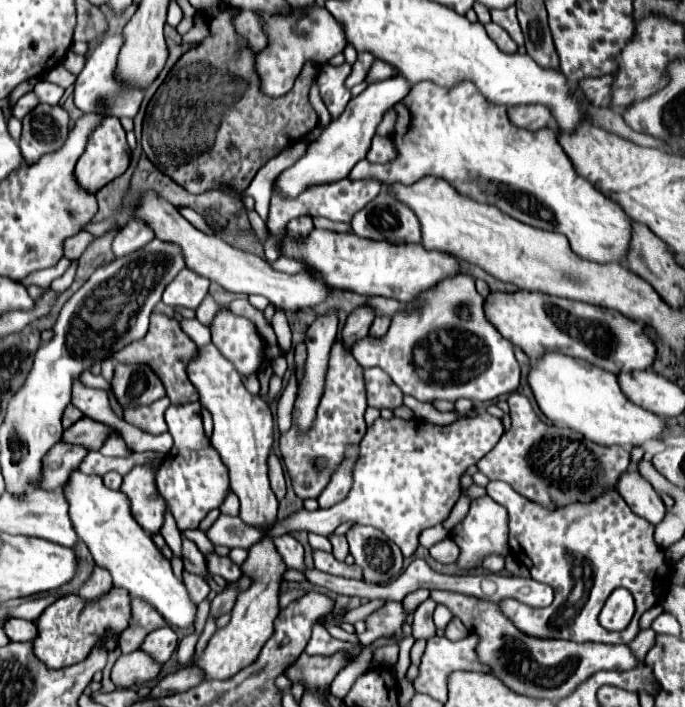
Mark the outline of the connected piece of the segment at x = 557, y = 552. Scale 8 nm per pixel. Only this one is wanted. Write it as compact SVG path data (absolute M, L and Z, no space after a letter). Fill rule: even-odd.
M489 482L487 494L509 512L509 544L519 551L523 565L529 567L533 579L553 586L555 600L547 608L531 608L515 600L503 600L499 606L513 624L537 638L563 638L575 642L603 642L627 644L639 632L639 618L645 610L657 604L669 588L669 564L665 552L655 544L651 522L633 514L615 488L603 492L591 504L571 504L567 508L543 508L533 500L523 498L503 482ZM613 588L627 588L635 600L637 612L629 628L621 632L605 630L597 616L613 592Z

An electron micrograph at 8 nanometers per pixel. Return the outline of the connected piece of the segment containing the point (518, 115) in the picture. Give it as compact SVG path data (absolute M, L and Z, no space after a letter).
M523 106L523 108L509 108L509 118L515 126L527 130L539 130L551 122L551 112L543 106Z

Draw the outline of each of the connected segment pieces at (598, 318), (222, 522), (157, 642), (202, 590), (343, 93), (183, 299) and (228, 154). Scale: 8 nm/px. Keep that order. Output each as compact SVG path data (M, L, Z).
M491 292L483 304L487 320L499 328L499 334L519 346L529 358L547 352L561 352L571 358L587 360L607 372L647 370L655 362L655 346L635 320L621 316L617 310L591 306L543 292Z
M221 514L215 524L205 530L205 536L213 546L221 544L227 548L251 548L251 544L259 542L263 534L259 528L247 526L239 516Z
M165 626L155 632L149 632L141 644L141 650L147 652L151 658L155 658L159 664L165 664L169 660L169 656L175 652L177 642L179 640L177 640L175 632L169 626Z
M183 572L183 578L185 578L187 592L191 592L191 600L195 600L197 604L203 602L203 600L207 598L207 594L211 592L209 584L207 584L203 578L199 578L199 576L195 576L195 574L189 574L189 572Z
M345 62L341 66L321 66L319 72L319 90L321 90L321 98L331 114L331 120L337 120L339 114L343 114L343 108L347 106L347 102L351 100L351 92L345 88L345 78L349 76L351 66Z
M183 270L175 280L165 288L163 302L167 306L185 306L195 310L209 292L209 280L195 274L193 270Z
M225 8L217 18L213 18L213 20L211 20L211 36L209 36L207 40L203 40L201 44L193 46L189 52L185 52L185 54L179 58L179 62L171 68L169 76L167 76L165 82L159 86L159 90L155 92L153 100L151 100L149 106L147 106L145 120L143 120L143 140L141 140L143 152L147 154L147 158L149 158L163 174L171 176L177 184L181 184L187 192L191 192L191 194L205 194L205 192L209 192L209 190L217 190L217 192L229 190L229 196L235 198L235 200L241 198L241 194L247 190L249 182L253 180L253 176L257 174L257 170L259 170L261 166L265 166L273 156L277 156L277 154L279 154L283 148L287 148L289 144L295 144L295 142L299 142L301 138L305 138L305 136L307 136L311 130L315 130L315 126L317 126L317 112L313 110L313 106L311 106L311 102L309 102L309 96L307 96L307 94L309 94L309 86L311 86L311 78L315 78L315 64L305 64L303 72L301 72L299 78L295 80L293 90L287 92L285 96L281 96L281 98L263 96L261 90L259 90L259 78L255 76L255 70L253 70L255 54L253 54L251 50L245 48L245 42L235 34L233 24L231 24L231 20L233 20L233 16L235 16L237 12L239 12L237 8Z

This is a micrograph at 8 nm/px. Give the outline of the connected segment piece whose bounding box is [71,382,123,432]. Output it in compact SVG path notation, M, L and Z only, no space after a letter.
M75 382L71 404L77 406L83 412L83 416L91 416L95 420L101 420L101 422L117 428L117 432L123 430L123 420L113 414L105 390L87 388L87 386L81 386L79 382Z

